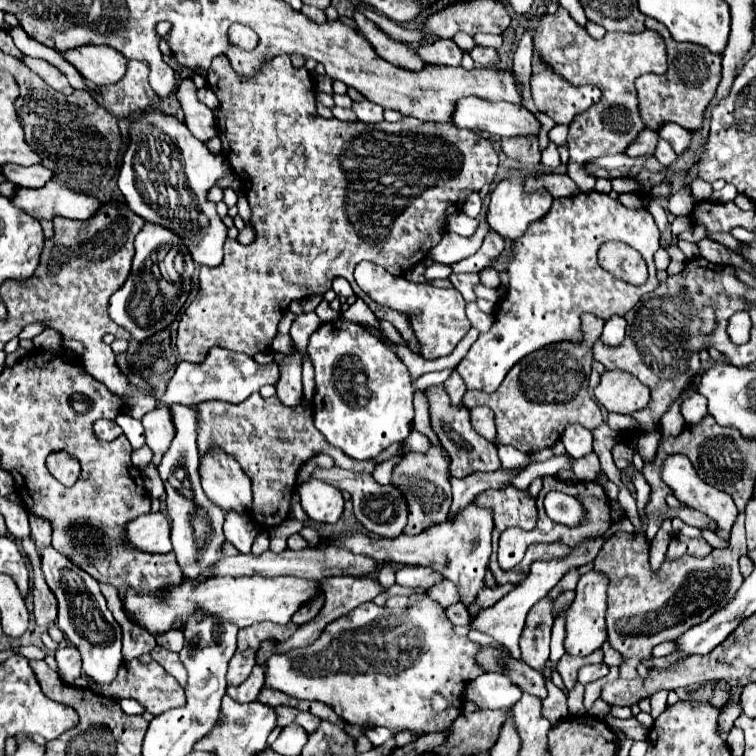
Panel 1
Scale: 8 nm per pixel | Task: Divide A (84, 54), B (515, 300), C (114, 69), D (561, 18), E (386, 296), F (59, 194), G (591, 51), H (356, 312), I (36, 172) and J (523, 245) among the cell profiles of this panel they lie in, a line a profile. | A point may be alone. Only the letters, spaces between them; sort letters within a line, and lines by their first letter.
A C
B J
D G
E
F
H
I

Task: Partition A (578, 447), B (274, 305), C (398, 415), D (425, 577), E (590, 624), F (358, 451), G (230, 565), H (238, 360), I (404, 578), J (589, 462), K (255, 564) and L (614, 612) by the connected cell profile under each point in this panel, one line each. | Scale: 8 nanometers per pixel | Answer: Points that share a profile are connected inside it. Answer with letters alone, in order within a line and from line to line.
A
B
C F
D I
E
G K
H
J
L

